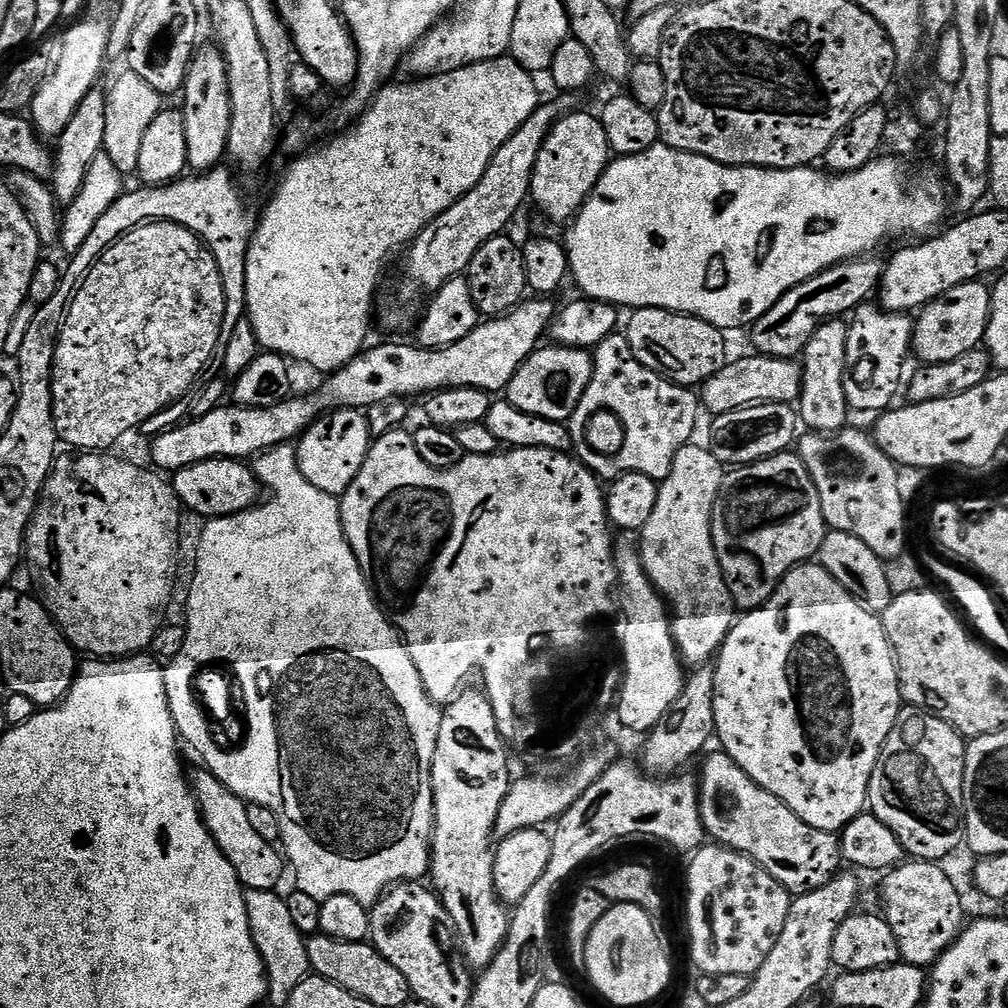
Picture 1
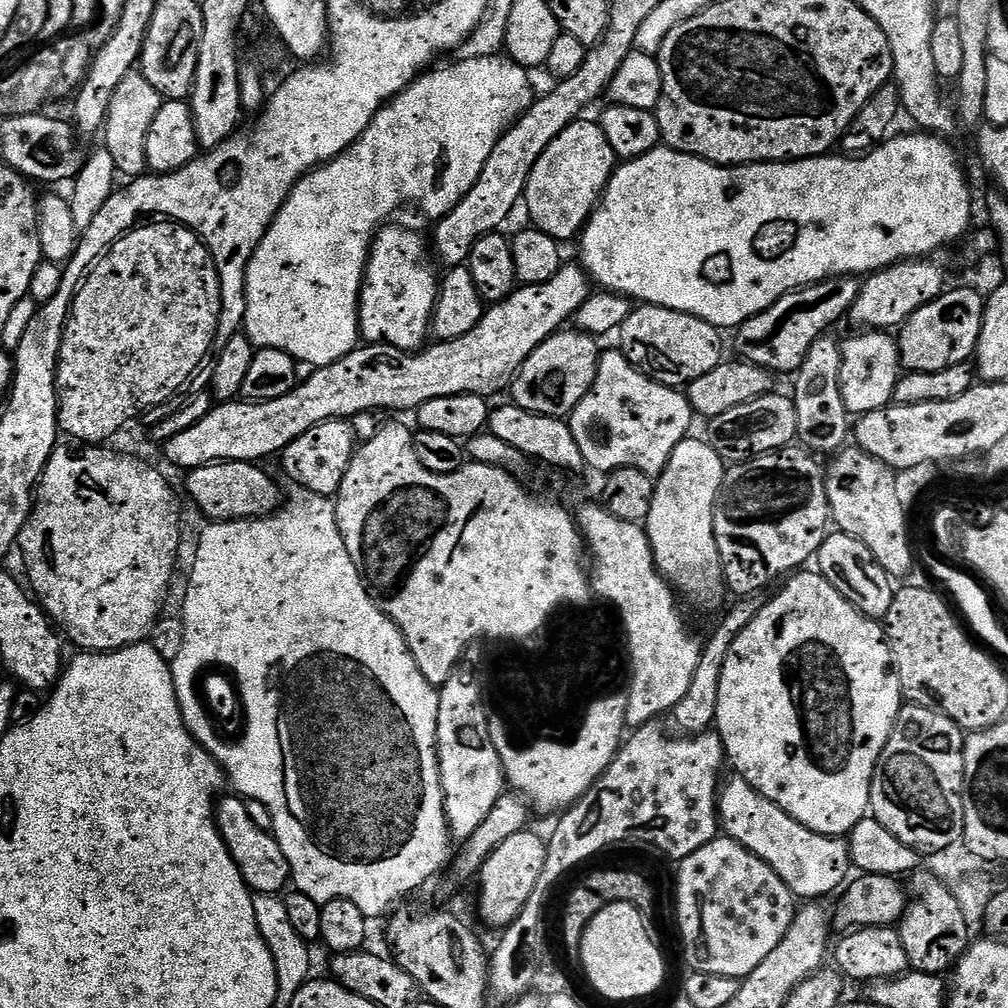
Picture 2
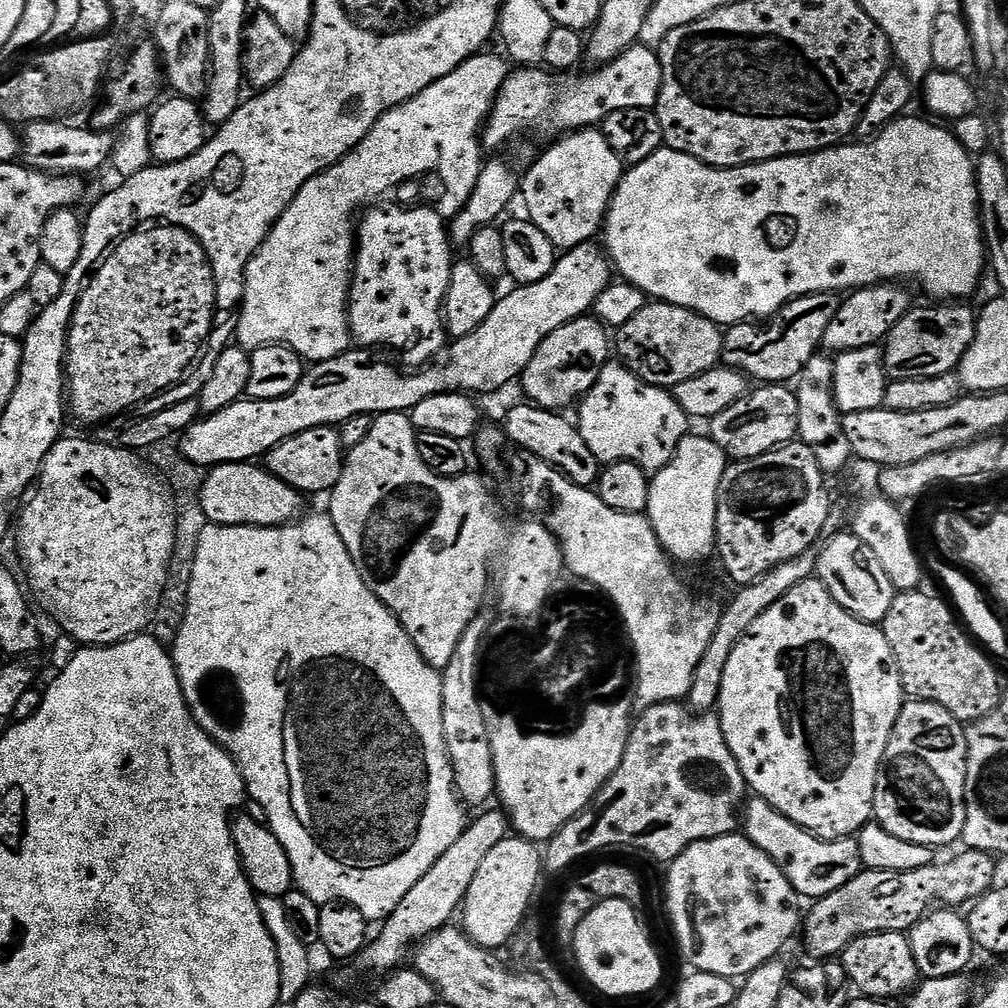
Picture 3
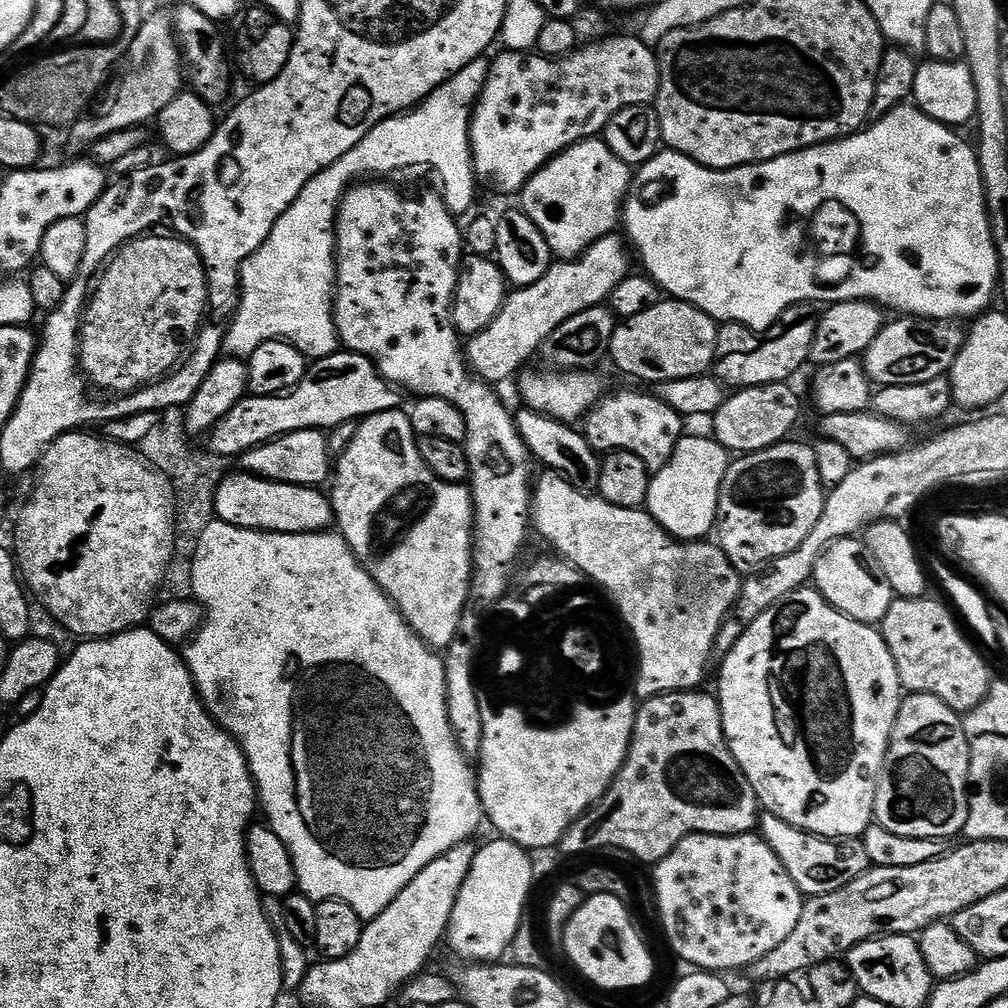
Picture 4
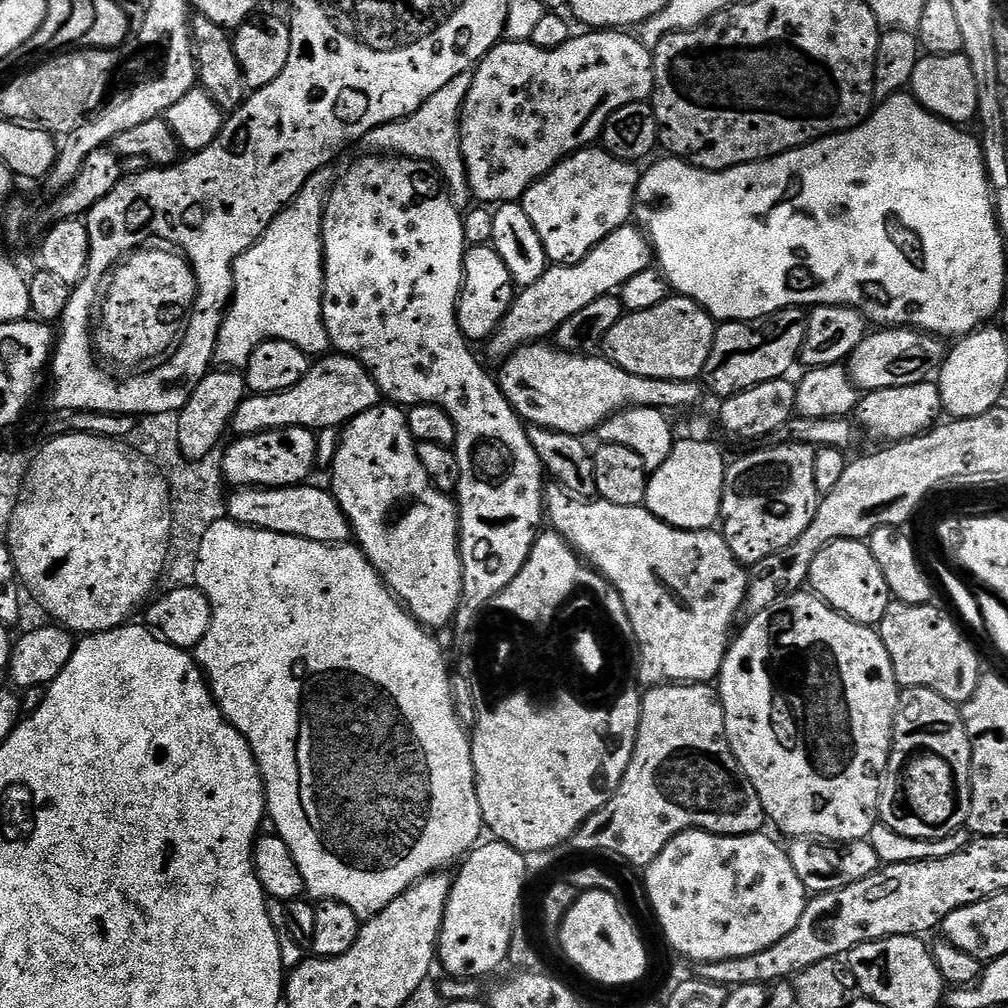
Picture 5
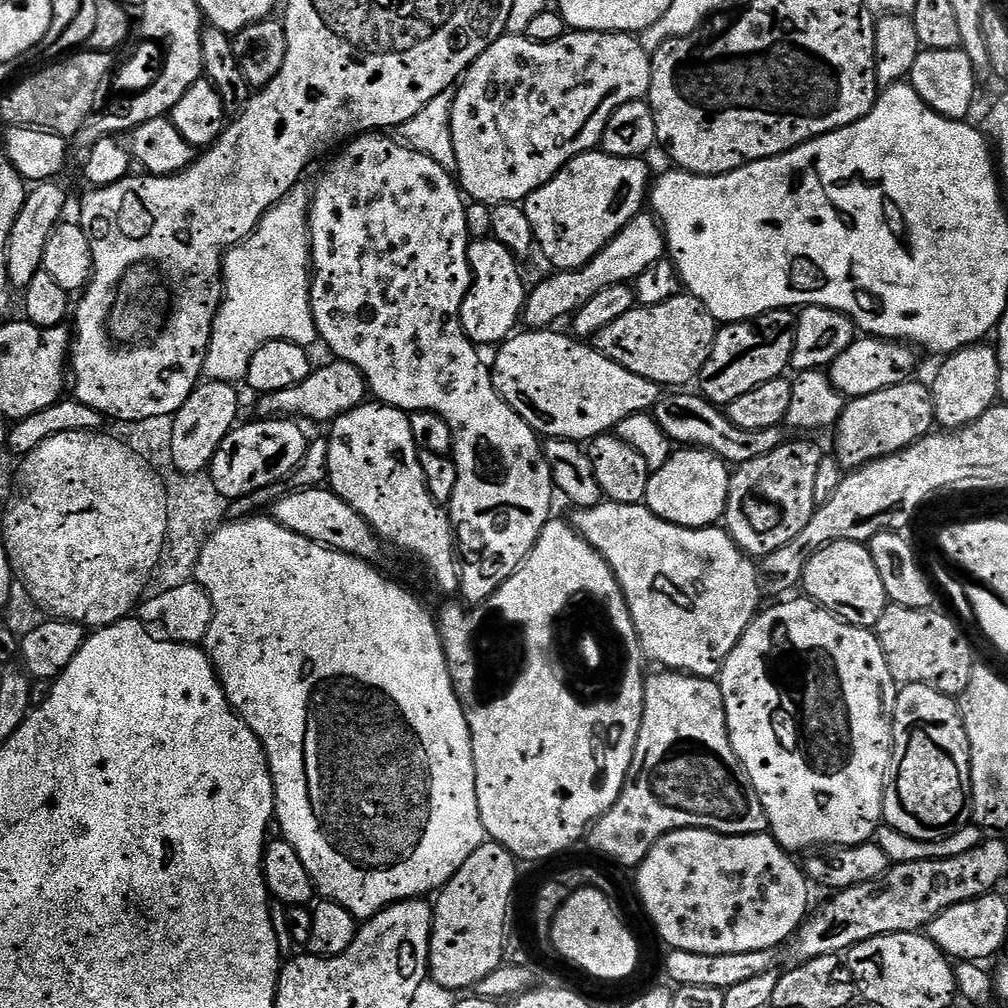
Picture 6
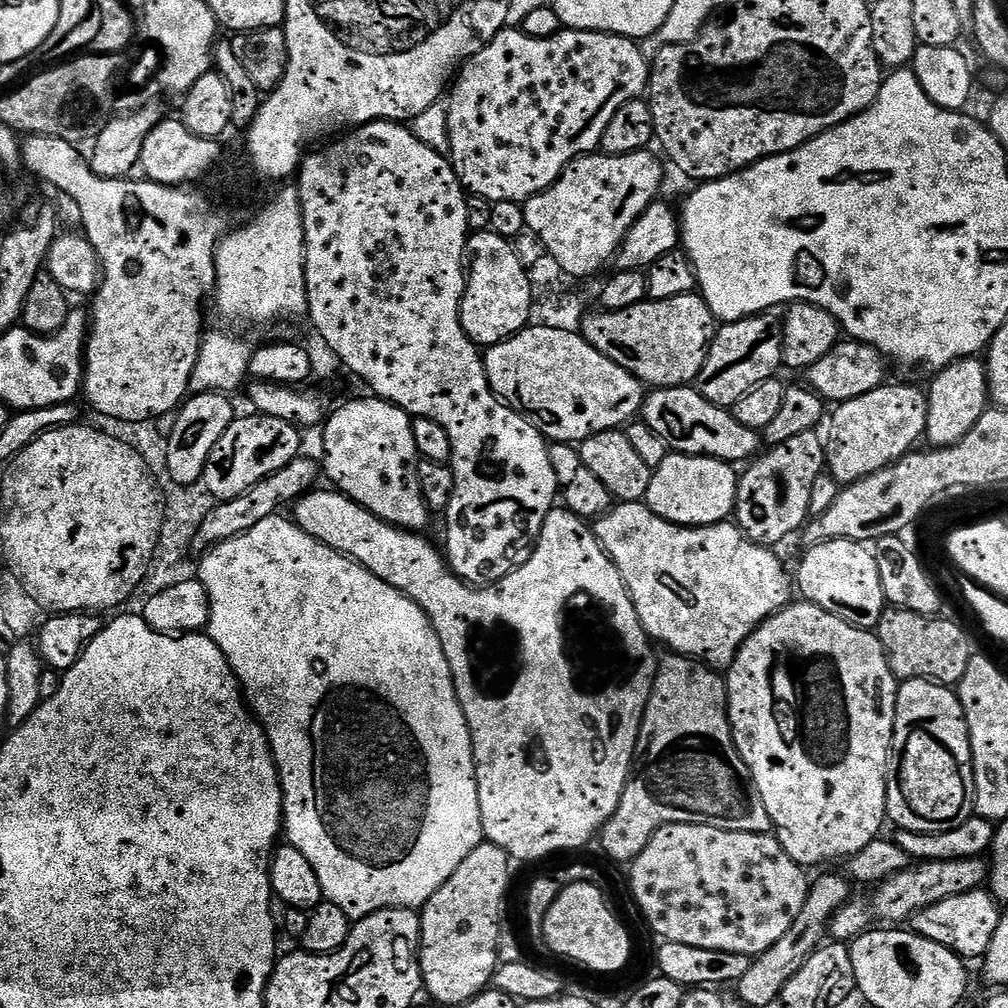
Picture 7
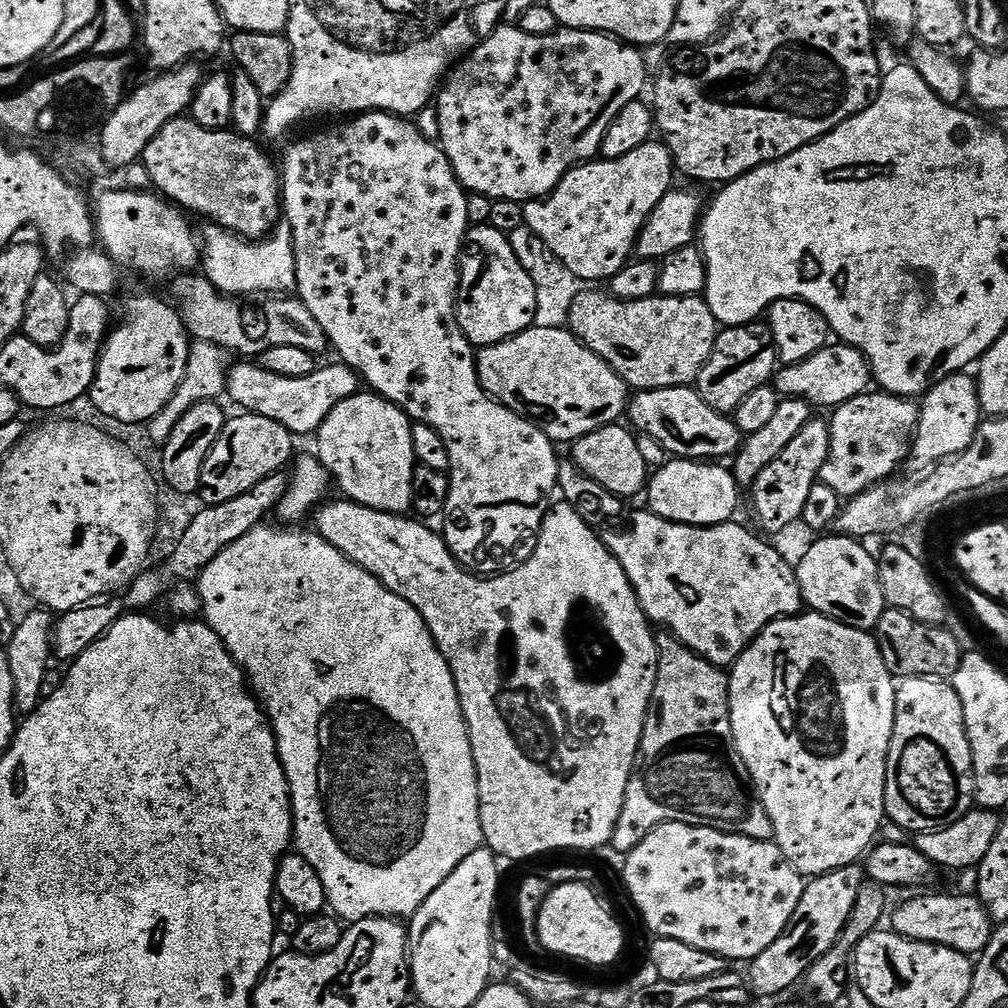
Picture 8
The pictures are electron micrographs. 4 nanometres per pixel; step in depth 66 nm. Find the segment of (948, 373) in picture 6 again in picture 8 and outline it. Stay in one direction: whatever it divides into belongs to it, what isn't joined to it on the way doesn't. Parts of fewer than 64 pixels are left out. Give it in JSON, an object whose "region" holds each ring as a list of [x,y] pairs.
{"region":[[[968,374],[947,376],[930,391],[924,393],[918,404],[920,421],[912,442],[911,463],[916,463],[920,470],[928,470],[941,464],[943,460],[962,454],[974,442],[974,434],[982,423],[980,395],[976,389],[976,380]]]}

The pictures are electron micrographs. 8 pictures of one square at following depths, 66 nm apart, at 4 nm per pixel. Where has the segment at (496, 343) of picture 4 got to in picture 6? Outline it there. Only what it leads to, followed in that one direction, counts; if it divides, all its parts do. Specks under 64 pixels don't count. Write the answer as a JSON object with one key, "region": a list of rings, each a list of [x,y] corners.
{"region":[[[642,210],[626,227],[619,232],[608,245],[586,266],[571,270],[560,270],[549,280],[544,280],[536,289],[527,293],[524,301],[522,320],[529,329],[548,330],[555,320],[571,317],[598,290],[606,290],[606,286],[618,286],[635,282],[654,262],[665,259],[666,241],[664,229],[651,211]]]}

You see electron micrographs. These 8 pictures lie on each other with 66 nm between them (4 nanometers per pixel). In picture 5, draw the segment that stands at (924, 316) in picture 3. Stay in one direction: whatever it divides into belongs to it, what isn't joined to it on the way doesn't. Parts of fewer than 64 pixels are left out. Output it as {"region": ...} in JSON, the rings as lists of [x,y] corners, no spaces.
{"region":[[[884,326],[865,335],[858,350],[854,350],[854,354],[848,357],[846,367],[856,387],[861,393],[867,394],[874,390],[925,383],[939,373],[945,355],[946,344],[941,337],[930,332],[920,332],[917,328]]]}

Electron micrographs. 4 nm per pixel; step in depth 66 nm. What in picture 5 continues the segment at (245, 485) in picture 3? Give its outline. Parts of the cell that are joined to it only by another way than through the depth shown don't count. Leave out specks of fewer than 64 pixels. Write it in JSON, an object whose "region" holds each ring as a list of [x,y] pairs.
{"region":[[[305,482],[298,484],[294,488],[241,488],[233,491],[227,497],[227,519],[233,520],[236,524],[245,524],[247,528],[261,528],[267,532],[277,532],[278,534],[286,534],[287,536],[297,536],[298,538],[306,538],[310,542],[322,542],[323,544],[347,544],[353,539],[352,523],[346,518],[346,514],[342,510],[342,506],[336,501],[336,497],[331,491],[320,488],[311,488],[311,483]]]}

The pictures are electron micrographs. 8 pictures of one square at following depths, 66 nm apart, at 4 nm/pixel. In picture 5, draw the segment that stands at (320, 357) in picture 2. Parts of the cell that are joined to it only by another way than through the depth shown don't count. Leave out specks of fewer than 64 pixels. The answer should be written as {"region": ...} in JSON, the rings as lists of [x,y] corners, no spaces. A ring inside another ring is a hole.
{"region":[[[472,72],[458,74],[451,82],[446,82],[438,94],[434,94],[414,114],[393,124],[378,126],[362,144],[372,154],[395,154],[397,157],[408,157],[424,161],[442,177],[451,193],[452,200],[462,202],[469,199],[467,168],[464,165],[463,152],[460,149],[460,109],[464,107],[466,94],[470,94]],[[325,166],[302,186],[287,208],[270,222],[262,238],[234,262],[236,289],[216,343],[217,365],[228,370],[247,369],[259,344],[281,340],[316,358],[329,351],[322,314],[324,297],[324,204],[338,179],[337,169]]]}

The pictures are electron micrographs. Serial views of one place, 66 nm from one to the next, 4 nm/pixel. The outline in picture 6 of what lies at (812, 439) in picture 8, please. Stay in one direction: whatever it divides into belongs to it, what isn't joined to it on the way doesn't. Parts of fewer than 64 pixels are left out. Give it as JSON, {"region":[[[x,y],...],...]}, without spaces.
{"region":[[[795,440],[778,446],[778,450],[762,458],[754,458],[754,462],[739,465],[731,473],[728,505],[724,508],[722,524],[732,535],[735,544],[753,558],[763,558],[766,554],[778,550],[778,546],[786,546],[790,538],[802,534],[802,526],[806,526],[806,522],[810,522],[810,518],[816,513],[818,505],[814,498],[814,477],[818,475],[818,462],[822,459],[822,451],[820,452],[818,445],[811,444],[808,440]]]}

